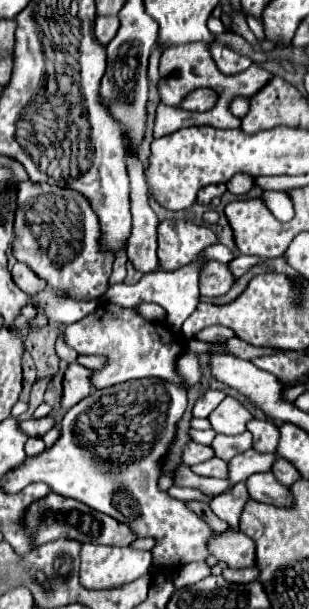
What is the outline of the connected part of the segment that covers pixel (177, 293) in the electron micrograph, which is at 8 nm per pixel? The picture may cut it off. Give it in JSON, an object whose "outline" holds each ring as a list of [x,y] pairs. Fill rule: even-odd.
{"outline":[[[215,244],[213,248],[207,248],[193,264],[187,264],[185,268],[179,268],[177,272],[171,272],[171,278],[169,278],[169,272],[157,270],[153,274],[145,274],[133,286],[115,284],[113,288],[109,288],[105,292],[105,296],[101,300],[111,300],[113,304],[121,304],[121,306],[139,306],[141,302],[155,302],[155,304],[159,304],[159,306],[163,306],[167,310],[167,324],[173,326],[175,330],[181,330],[181,324],[195,312],[195,308],[199,304],[199,286],[197,286],[197,280],[199,280],[201,264],[205,260],[217,260],[217,262],[228,264],[234,257],[235,255],[231,248],[227,248],[223,244]]]}

